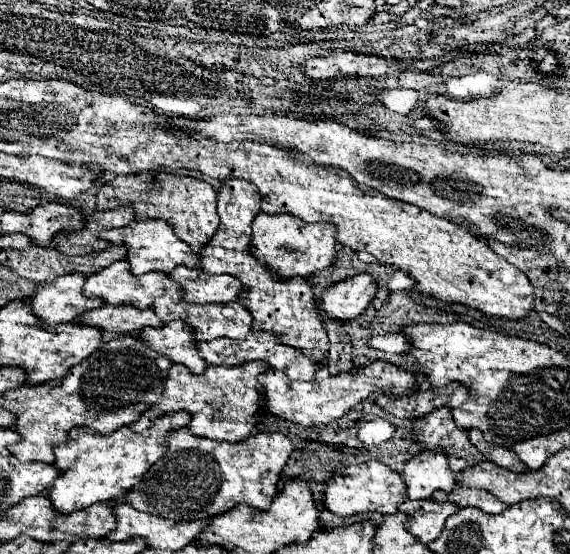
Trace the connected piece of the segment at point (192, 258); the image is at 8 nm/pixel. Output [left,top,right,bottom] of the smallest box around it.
[98,219,200,275]

